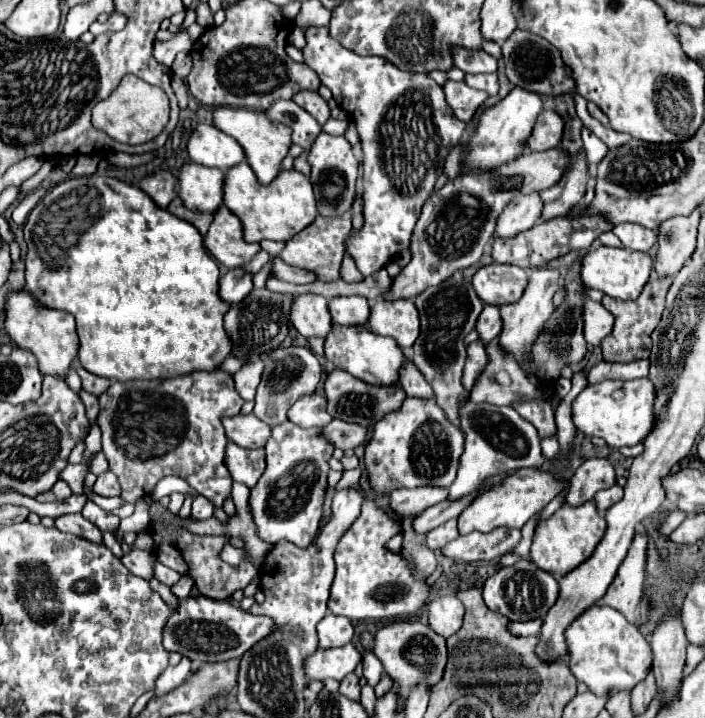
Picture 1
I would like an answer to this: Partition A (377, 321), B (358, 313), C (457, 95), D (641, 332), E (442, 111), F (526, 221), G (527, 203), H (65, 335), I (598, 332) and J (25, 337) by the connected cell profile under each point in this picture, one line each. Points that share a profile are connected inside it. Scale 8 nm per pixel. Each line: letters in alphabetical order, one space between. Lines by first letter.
A
B
C
D
E
F G
H J
I

